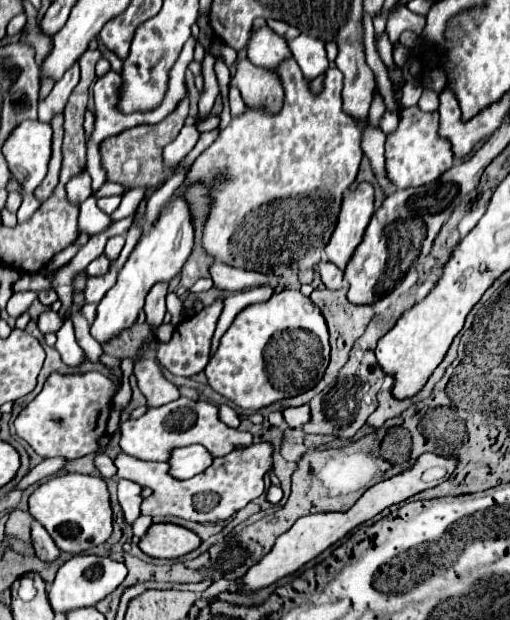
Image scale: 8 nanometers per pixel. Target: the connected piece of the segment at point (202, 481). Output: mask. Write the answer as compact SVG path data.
M262 441L262 443L250 445L244 451L236 451L236 453L232 451L224 457L216 457L204 473L198 473L186 481L168 477L168 463L142 461L136 457L128 457L124 451L116 455L114 465L116 465L118 479L128 479L154 491L142 503L144 515L150 515L150 517L176 515L176 517L198 521L198 523L220 523L236 515L244 505L248 505L252 499L264 493L264 475L266 471L272 469L272 445Z

